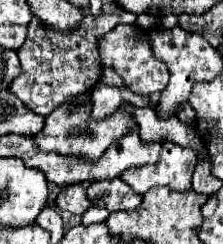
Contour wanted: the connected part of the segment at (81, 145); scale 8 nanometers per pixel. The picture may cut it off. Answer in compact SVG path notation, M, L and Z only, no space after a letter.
M72 96L46 116L46 124L44 124L42 132L38 132L34 136L34 142L44 152L56 152L56 154L62 154L62 156L78 156L78 158L84 158L86 162L96 162L96 160L100 160L100 156L106 152L106 148L112 142L124 138L136 126L138 124L136 124L134 116L130 112L122 110L122 108L114 110L106 118L96 120L92 116L92 102L90 100L80 102L78 98Z

